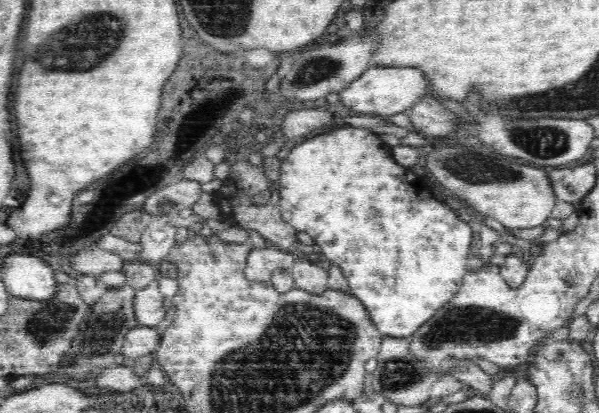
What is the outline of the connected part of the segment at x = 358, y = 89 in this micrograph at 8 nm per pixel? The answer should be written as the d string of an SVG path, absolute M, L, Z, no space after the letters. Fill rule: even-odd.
M370 67L357 77L348 87L339 92L339 100L344 107L354 113L369 116L389 117L406 112L412 105L425 97L425 78L416 69L397 69L396 67Z

